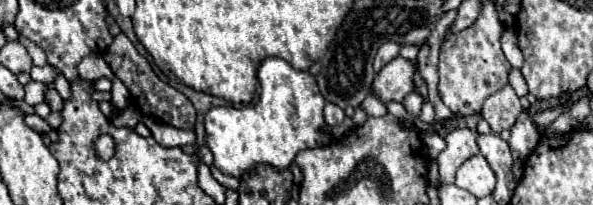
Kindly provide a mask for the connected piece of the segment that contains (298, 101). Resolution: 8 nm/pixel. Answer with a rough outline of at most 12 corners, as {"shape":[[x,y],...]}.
{"shape":[[258,65],[260,95],[212,107],[214,165],[240,177],[288,169],[327,145],[324,97],[310,71]]}

